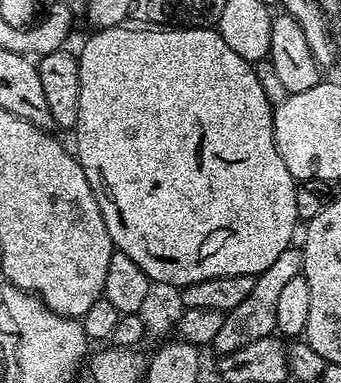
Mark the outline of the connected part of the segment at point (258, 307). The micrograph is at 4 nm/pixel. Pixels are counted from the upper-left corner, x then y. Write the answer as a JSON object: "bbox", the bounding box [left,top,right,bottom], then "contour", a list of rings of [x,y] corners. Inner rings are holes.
{"bbox":[210,246,304,354],"contour":[[[289,246],[278,254],[278,259],[271,266],[266,266],[266,270],[256,277],[254,290],[250,290],[250,295],[246,297],[246,302],[234,306],[234,310],[226,313],[222,327],[218,334],[214,334],[210,348],[216,354],[242,350],[242,346],[250,346],[250,342],[258,342],[258,338],[266,338],[276,332],[276,319],[278,318],[278,297],[290,278],[301,275],[304,271],[304,253],[299,247]]]}

